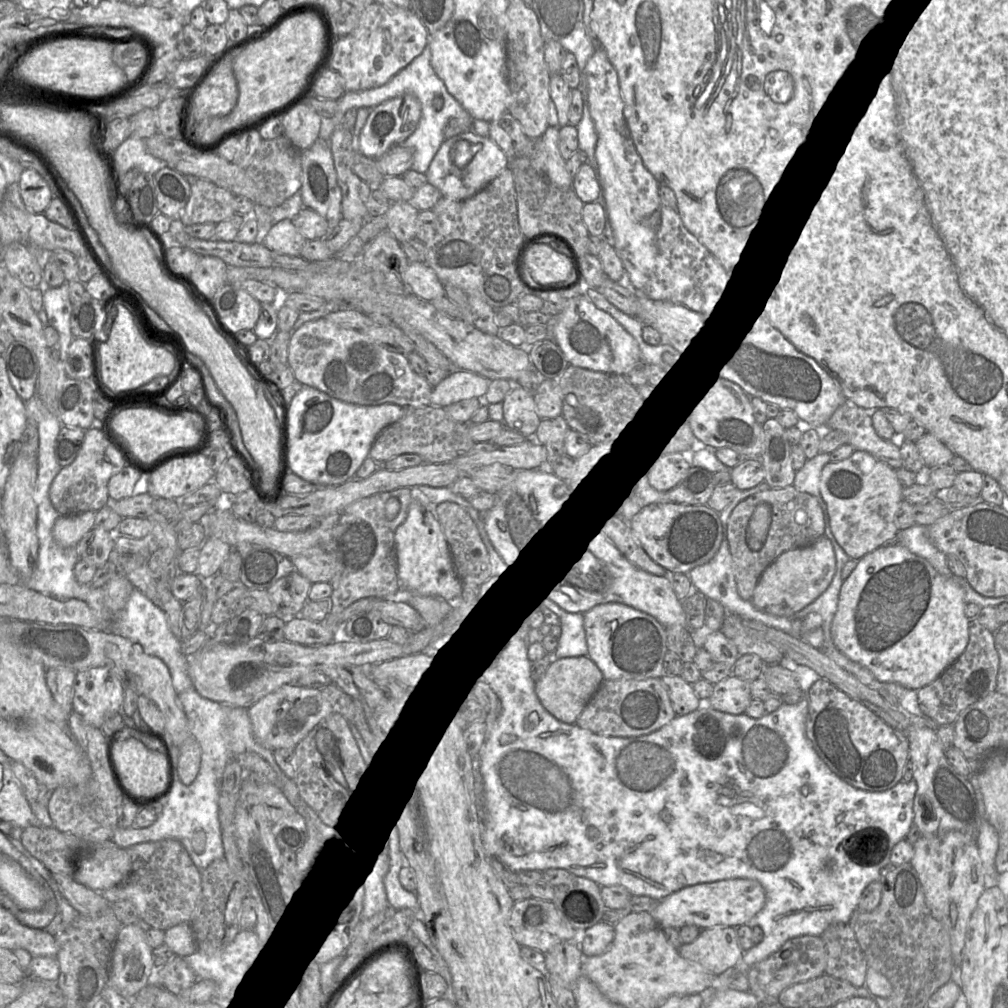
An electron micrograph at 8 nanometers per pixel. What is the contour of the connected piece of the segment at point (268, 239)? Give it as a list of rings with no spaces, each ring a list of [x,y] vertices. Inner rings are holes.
[[[283,219],[274,223],[261,243],[274,252],[299,257],[306,241],[290,219]]]

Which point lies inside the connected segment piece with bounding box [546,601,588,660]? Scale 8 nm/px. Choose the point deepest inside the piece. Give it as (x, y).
(572, 643)

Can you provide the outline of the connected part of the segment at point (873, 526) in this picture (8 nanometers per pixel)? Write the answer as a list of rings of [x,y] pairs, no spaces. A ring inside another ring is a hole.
[[[855,450],[849,458],[829,462],[823,467],[820,492],[828,508],[831,531],[851,559],[860,560],[866,554],[896,540],[899,530],[895,517],[903,500],[903,488],[893,468],[865,451]]]

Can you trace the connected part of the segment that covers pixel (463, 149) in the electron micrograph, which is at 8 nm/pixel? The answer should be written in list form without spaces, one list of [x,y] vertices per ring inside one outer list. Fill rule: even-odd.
[[[470,130],[445,140],[425,175],[427,182],[436,187],[443,198],[463,201],[474,196],[508,168],[509,160],[489,137],[482,137]]]

